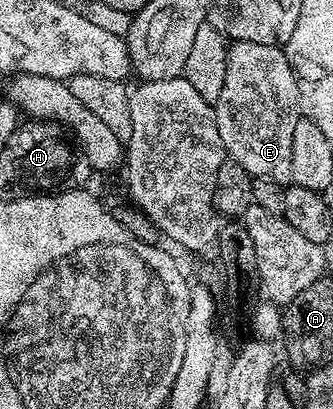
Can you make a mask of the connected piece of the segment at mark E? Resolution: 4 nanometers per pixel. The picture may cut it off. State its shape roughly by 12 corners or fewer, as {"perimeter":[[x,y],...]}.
{"perimeter":[[235,40],[213,101],[222,147],[285,185],[300,119],[279,45]]}

